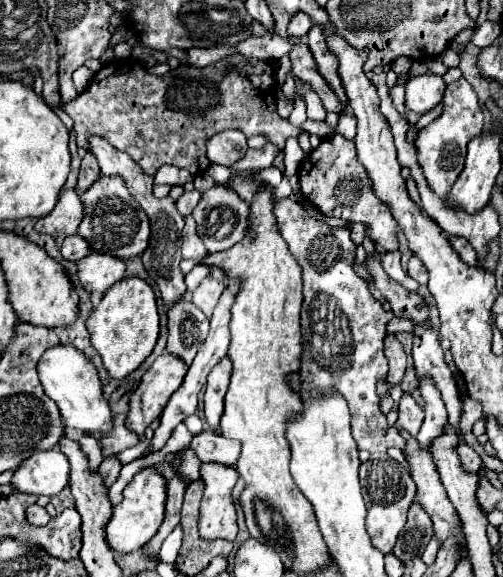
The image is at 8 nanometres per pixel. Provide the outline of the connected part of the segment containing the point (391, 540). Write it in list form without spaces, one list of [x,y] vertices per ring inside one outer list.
[[[370,458],[360,466],[360,484],[362,484],[362,496],[368,508],[366,516],[366,530],[370,534],[372,546],[380,550],[382,554],[390,554],[398,534],[402,532],[406,524],[406,512],[416,496],[416,484],[408,470],[394,458]]]

